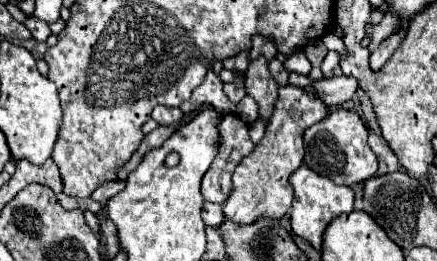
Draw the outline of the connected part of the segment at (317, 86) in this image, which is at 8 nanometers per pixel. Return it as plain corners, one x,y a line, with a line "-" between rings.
332,77
332,79
320,79
312,83
316,97
322,99
330,109
340,107
344,101
352,99
352,95
358,89
358,81
354,77

